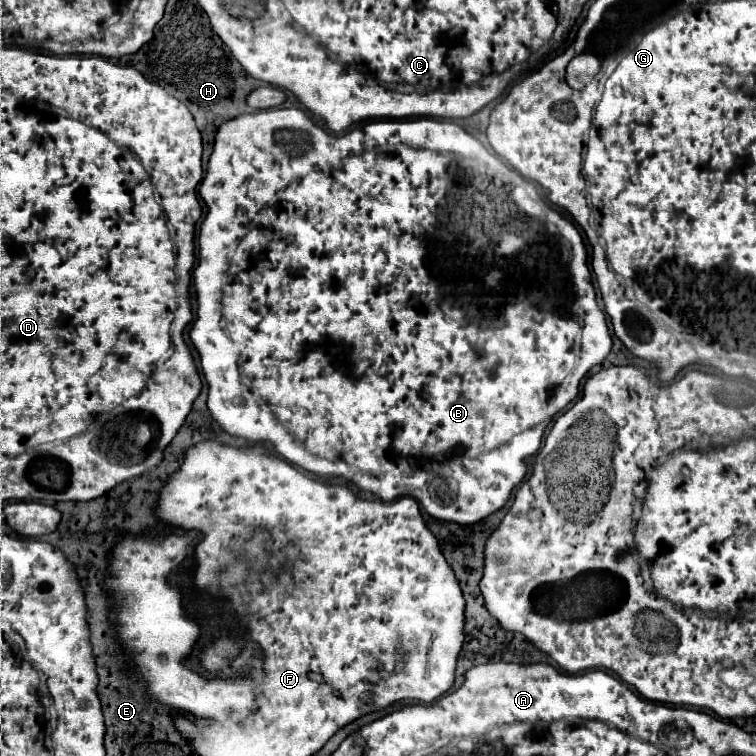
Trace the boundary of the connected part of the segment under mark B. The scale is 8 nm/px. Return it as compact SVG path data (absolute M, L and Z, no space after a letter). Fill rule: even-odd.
M297 107L258 110L225 121L217 131L207 173L199 185L207 215L199 233L199 265L193 271L197 319L189 333L209 383L207 407L213 419L223 429L225 421L229 421L229 429L225 431L231 435L253 443L271 443L281 457L315 475L343 477L383 501L409 495L435 519L473 525L501 509L507 503L511 489L523 481L527 459L537 453L545 427L577 397L579 383L589 369L599 365L611 351L611 335L605 323L605 313L595 299L591 271L587 267L587 251L579 231L539 197L535 185L517 183L525 179L513 172L515 170L511 171L498 156L491 155L461 125L451 121L371 121L341 135L325 131L307 111ZM421 145L437 145L437 151L421 149ZM481 193L493 193L493 219L485 219L477 213ZM255 229L257 237L249 233ZM247 235L249 243L239 247L239 241ZM357 471L377 477L357 477Z

